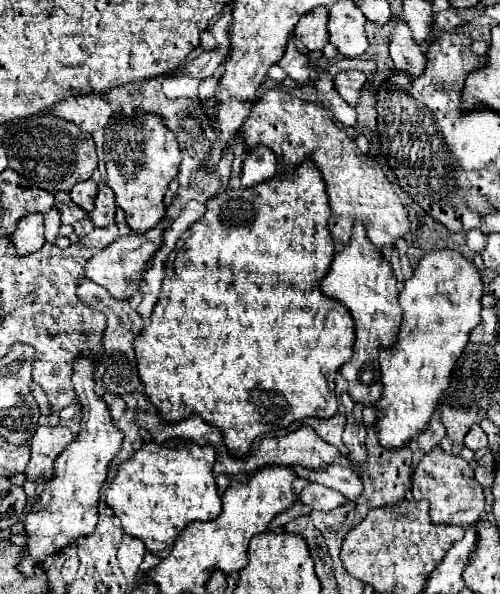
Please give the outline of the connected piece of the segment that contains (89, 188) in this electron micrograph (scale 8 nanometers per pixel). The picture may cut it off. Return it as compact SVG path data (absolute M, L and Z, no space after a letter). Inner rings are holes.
M89 179L85 183L77 183L77 187L73 187L73 191L69 195L71 195L71 201L77 203L81 209L93 211L93 201L97 195L97 183L93 179Z

